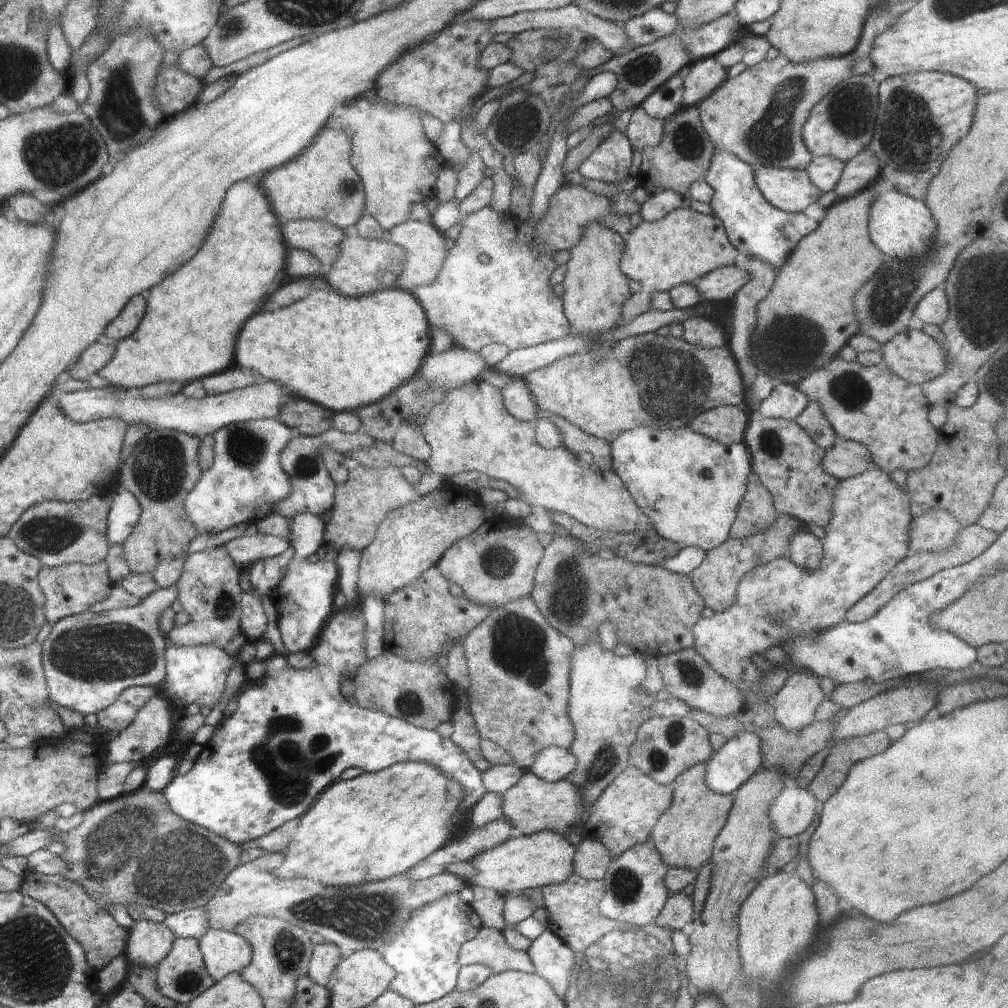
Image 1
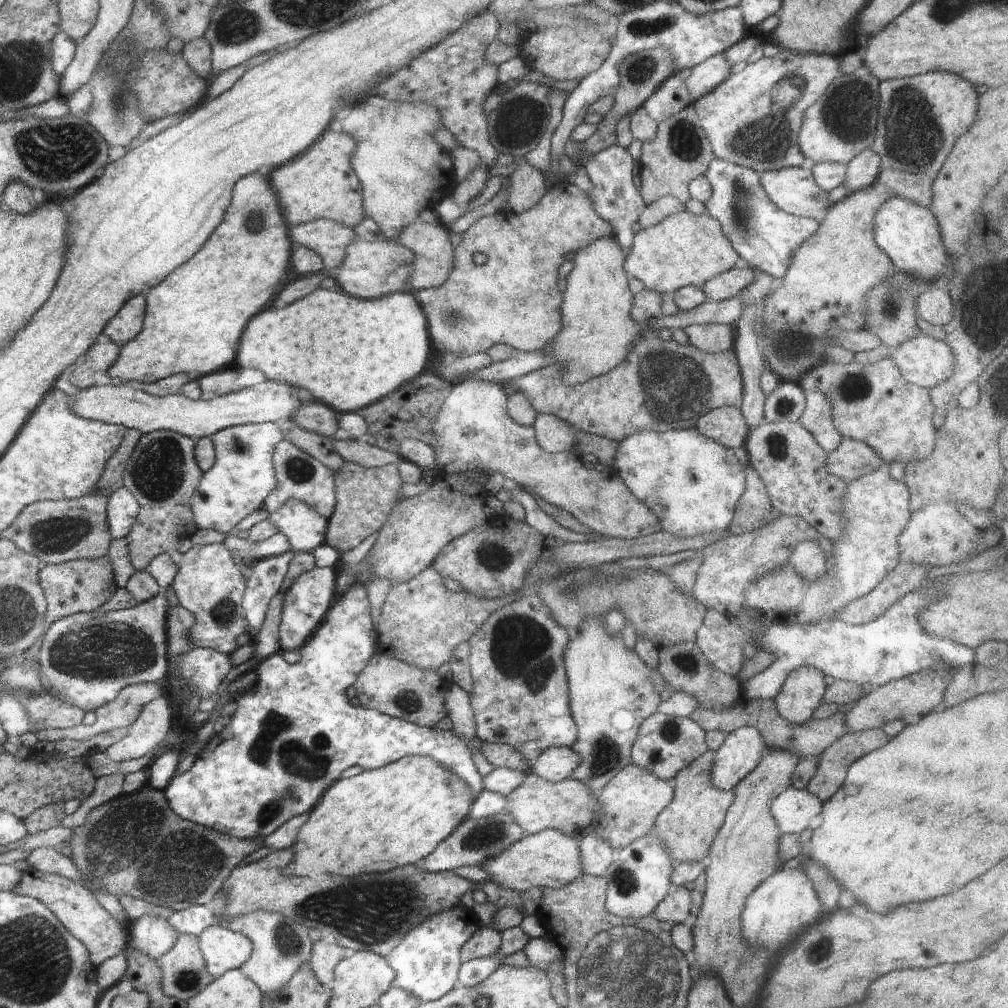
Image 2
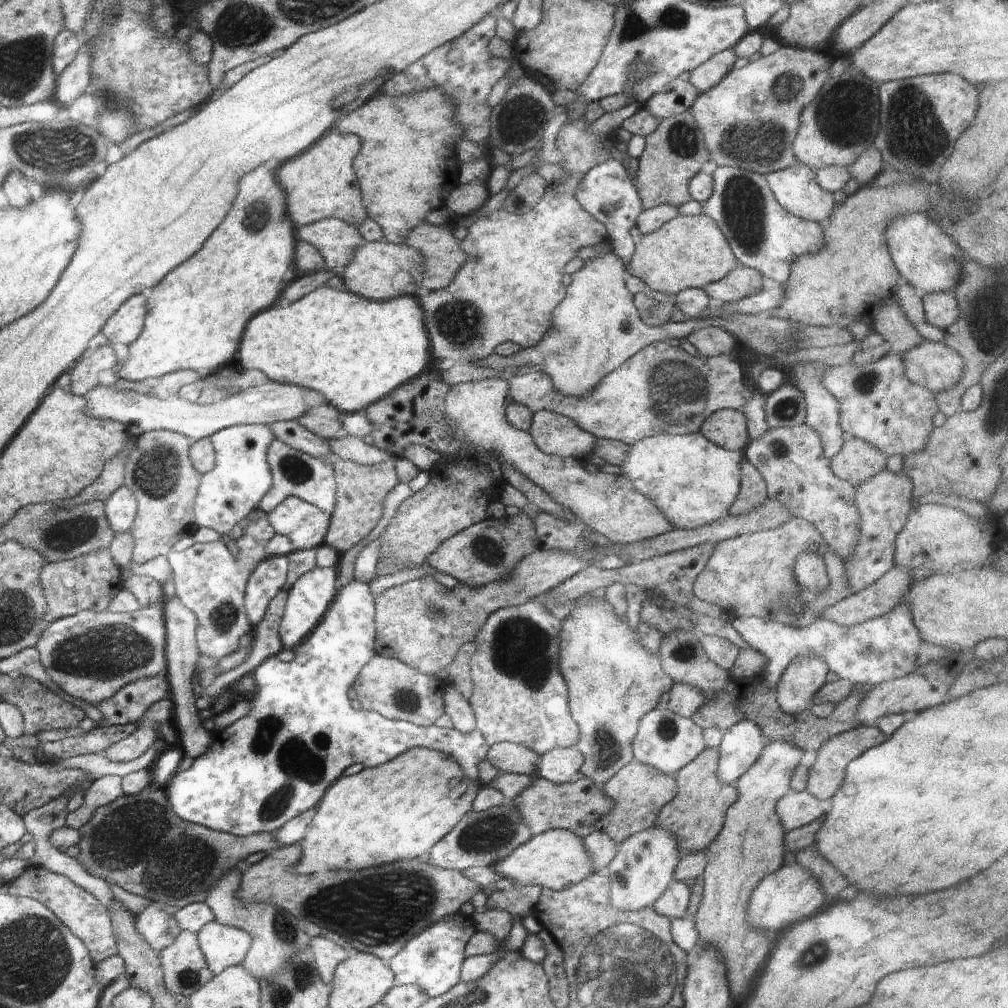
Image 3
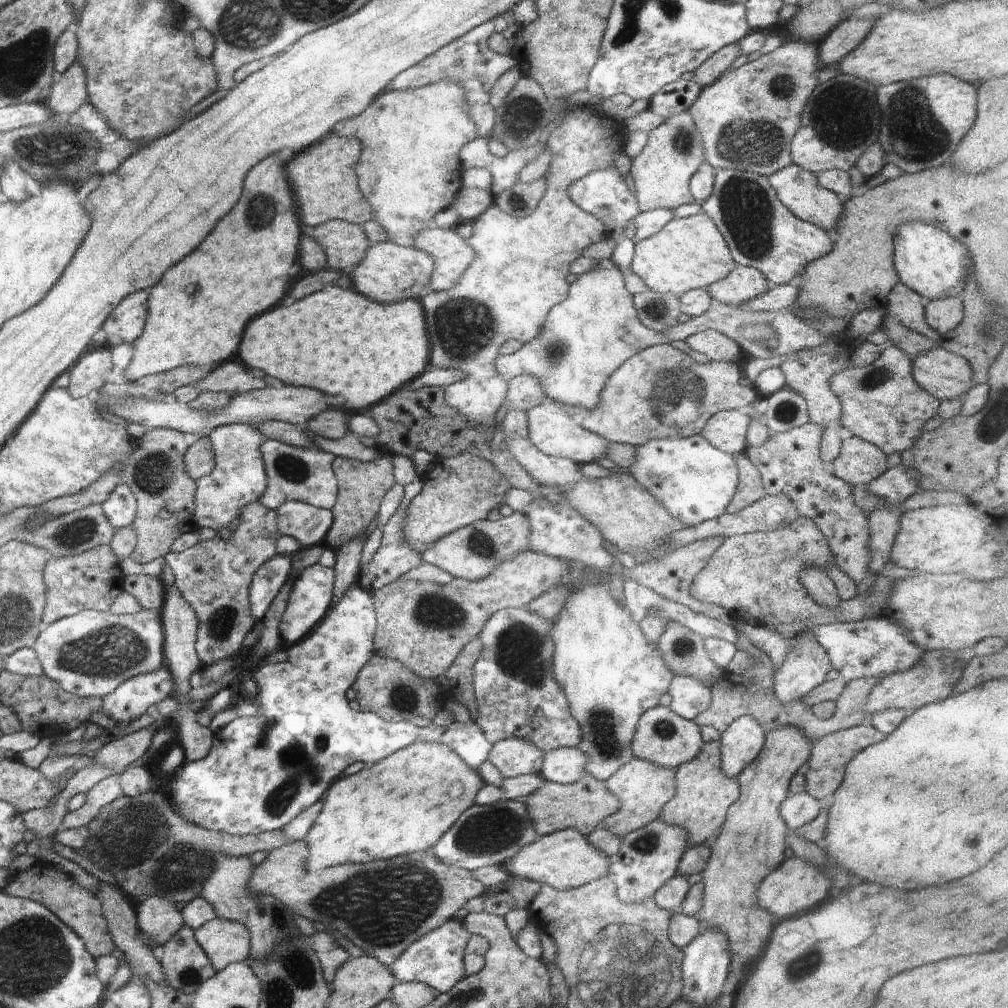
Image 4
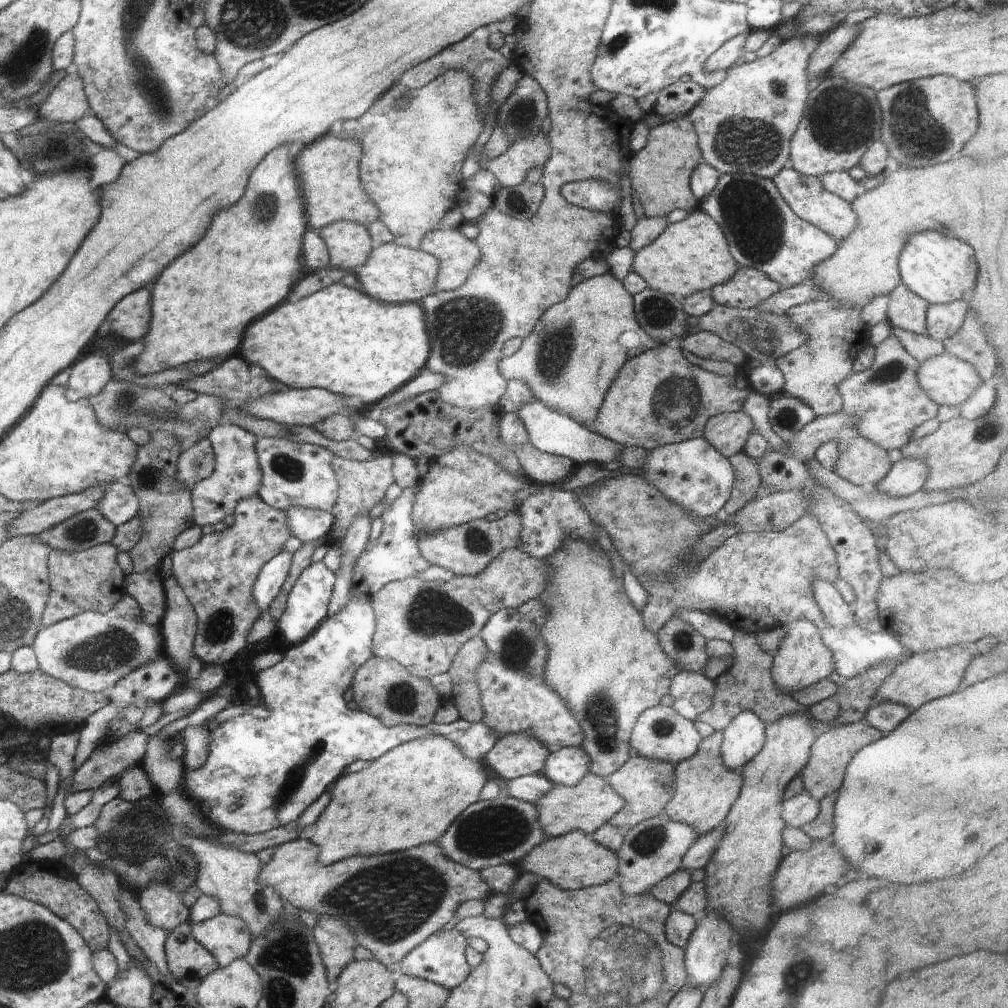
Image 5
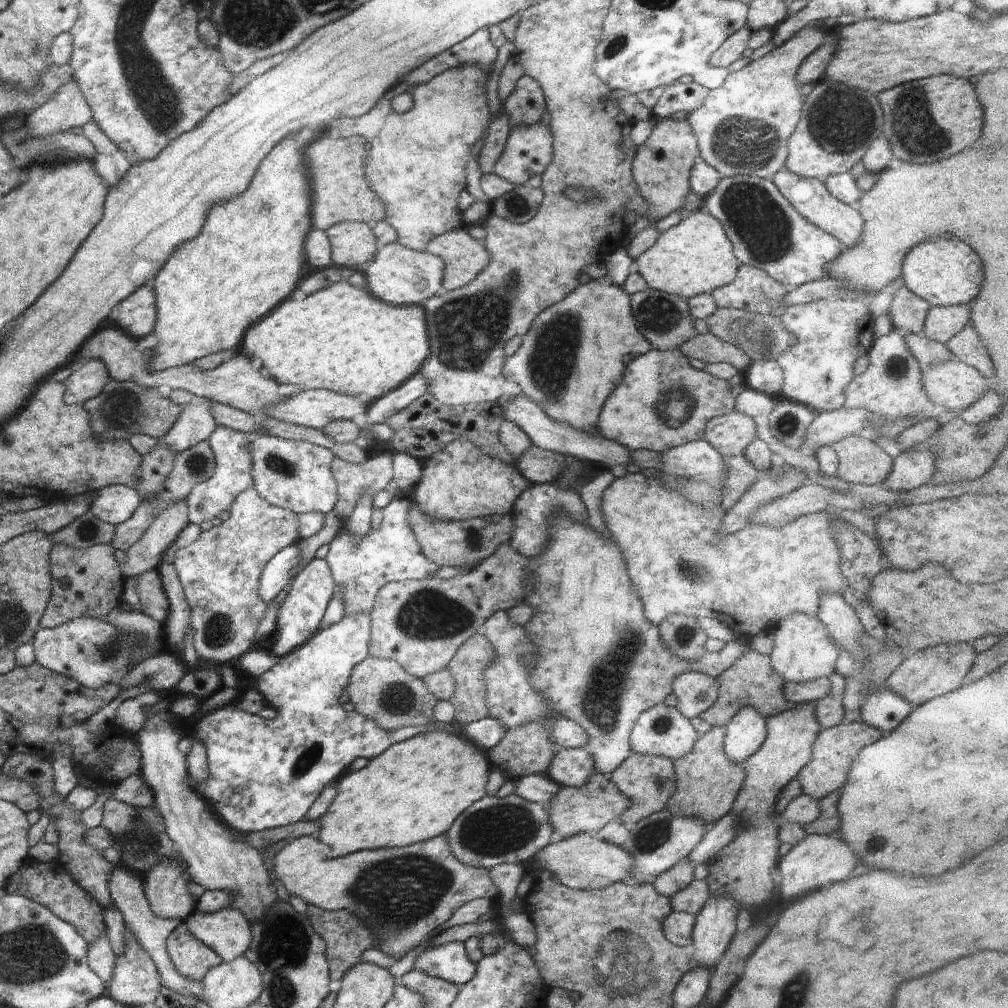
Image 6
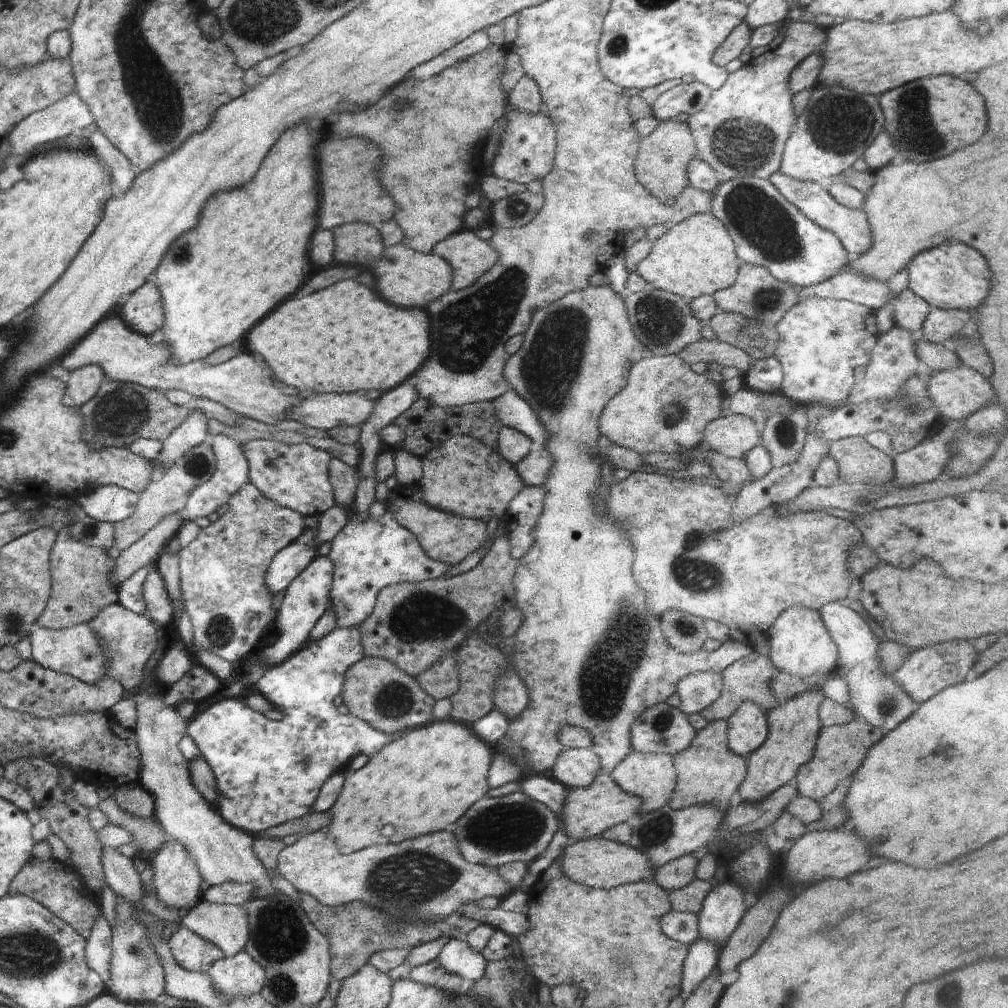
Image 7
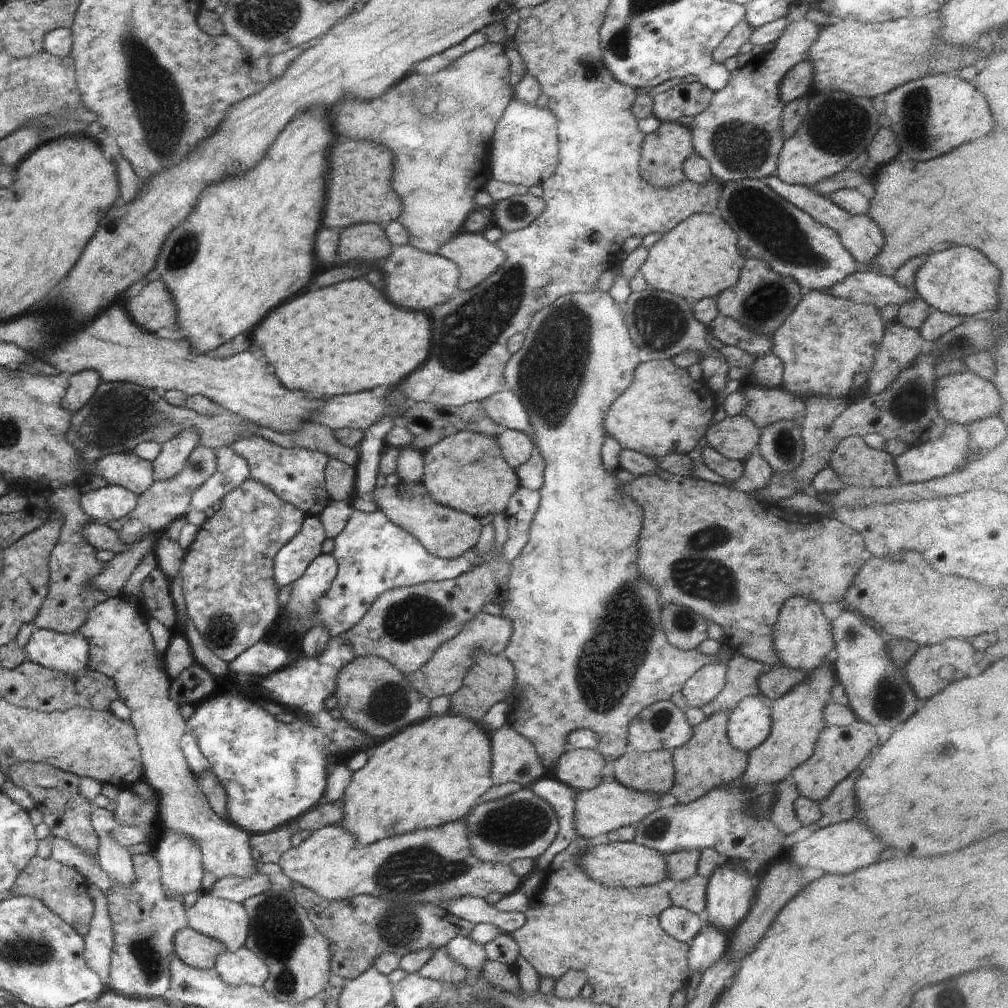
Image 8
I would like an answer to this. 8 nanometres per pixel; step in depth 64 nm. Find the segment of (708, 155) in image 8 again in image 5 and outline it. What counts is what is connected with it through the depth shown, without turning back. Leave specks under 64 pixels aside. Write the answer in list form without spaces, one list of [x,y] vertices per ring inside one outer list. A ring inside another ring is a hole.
[[[799,34],[796,38],[783,41],[766,56],[750,56],[742,65],[731,66],[718,86],[705,89],[702,100],[688,114],[698,135],[701,160],[720,174],[750,173],[765,179],[773,179],[788,166],[790,140],[802,120],[809,95],[808,60],[813,52],[814,36]]]

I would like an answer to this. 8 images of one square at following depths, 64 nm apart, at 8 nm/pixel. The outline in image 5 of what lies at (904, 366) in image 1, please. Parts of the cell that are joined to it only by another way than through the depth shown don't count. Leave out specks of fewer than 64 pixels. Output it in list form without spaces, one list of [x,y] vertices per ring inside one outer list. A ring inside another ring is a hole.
[[[948,353],[932,356],[918,365],[916,378],[922,390],[939,405],[959,406],[981,385],[976,369],[968,361]]]

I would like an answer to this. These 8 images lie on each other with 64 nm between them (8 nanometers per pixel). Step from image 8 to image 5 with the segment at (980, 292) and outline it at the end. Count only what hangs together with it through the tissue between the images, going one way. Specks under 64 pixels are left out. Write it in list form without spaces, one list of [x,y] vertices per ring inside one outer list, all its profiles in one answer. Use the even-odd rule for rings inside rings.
[[[922,230],[906,238],[906,244],[898,254],[898,270],[902,283],[920,298],[934,304],[967,299],[976,288],[978,278],[973,248],[957,237],[936,230]]]

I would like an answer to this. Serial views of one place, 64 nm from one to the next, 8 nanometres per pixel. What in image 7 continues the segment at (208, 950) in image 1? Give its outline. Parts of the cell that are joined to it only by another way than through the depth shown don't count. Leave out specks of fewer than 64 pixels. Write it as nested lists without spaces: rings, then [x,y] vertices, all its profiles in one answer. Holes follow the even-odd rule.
[[[200,898],[181,920],[181,926],[222,949],[226,957],[245,950],[250,940],[249,920],[243,906],[208,904]]]

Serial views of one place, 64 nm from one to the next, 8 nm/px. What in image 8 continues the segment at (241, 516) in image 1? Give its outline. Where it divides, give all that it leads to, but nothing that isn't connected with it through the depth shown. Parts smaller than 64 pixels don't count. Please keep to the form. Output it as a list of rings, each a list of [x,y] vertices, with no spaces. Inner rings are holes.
[[[230,445],[218,448],[215,455],[216,472],[192,493],[189,510],[206,512],[212,504],[216,504],[228,492],[232,492],[234,488],[238,488],[245,480],[251,478],[250,466],[230,448]]]

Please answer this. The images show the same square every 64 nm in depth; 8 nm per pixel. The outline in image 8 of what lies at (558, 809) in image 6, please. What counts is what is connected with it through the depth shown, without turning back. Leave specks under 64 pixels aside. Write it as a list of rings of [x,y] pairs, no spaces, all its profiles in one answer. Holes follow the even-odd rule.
[[[606,773],[598,788],[581,790],[576,793],[576,812],[574,812],[576,834],[589,840],[600,836],[600,834],[608,834],[623,826],[635,826],[641,823],[646,816],[650,816],[652,812],[658,810],[663,797],[668,793],[640,792],[620,784],[611,773]]]

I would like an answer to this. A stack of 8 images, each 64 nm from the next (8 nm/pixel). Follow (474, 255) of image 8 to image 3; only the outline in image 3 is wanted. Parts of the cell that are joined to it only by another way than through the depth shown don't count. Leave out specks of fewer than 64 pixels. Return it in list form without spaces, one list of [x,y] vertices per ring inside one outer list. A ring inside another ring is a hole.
[[[419,224],[408,235],[406,244],[415,248],[424,258],[424,276],[421,291],[446,288],[454,280],[458,268],[466,260],[460,241],[450,232],[451,225]]]

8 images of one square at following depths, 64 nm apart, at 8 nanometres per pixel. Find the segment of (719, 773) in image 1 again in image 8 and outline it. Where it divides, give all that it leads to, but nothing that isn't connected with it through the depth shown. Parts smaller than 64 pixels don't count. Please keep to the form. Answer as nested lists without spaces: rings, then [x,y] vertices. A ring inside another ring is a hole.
[[[746,696],[729,714],[727,735],[730,744],[738,750],[748,752],[762,744],[772,728],[771,700],[762,696]]]

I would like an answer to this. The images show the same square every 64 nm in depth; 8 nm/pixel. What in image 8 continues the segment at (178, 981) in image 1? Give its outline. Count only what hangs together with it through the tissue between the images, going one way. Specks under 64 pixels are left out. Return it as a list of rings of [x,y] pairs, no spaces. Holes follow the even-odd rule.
[[[190,927],[176,932],[173,940],[177,957],[194,968],[213,968],[218,956],[226,949],[222,942]]]

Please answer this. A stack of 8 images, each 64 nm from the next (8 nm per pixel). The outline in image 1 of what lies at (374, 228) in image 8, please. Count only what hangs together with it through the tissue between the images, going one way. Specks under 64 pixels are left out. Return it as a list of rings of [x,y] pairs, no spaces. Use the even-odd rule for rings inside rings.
[[[322,220],[282,222],[282,238],[288,248],[298,248],[316,256],[324,266],[334,263],[343,230]]]

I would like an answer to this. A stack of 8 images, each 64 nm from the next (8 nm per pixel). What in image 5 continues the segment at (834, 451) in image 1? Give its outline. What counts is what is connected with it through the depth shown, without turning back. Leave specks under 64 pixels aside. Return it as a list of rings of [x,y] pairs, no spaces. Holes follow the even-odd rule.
[[[857,433],[856,438],[842,444],[839,455],[833,471],[844,480],[863,487],[866,487],[866,472],[873,486],[888,474],[892,465],[886,450]]]

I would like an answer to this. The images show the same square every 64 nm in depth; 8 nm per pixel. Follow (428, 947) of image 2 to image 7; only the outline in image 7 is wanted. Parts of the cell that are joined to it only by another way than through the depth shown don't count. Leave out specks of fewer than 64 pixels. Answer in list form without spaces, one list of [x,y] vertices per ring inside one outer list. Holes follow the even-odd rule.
[[[450,939],[442,948],[436,962],[446,970],[458,974],[462,980],[477,981],[486,972],[486,959],[474,952],[466,939]]]

